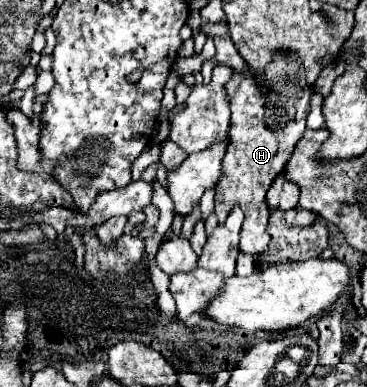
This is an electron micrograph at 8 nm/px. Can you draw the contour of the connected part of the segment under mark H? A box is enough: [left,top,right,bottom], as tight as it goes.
[216,55,312,257]

